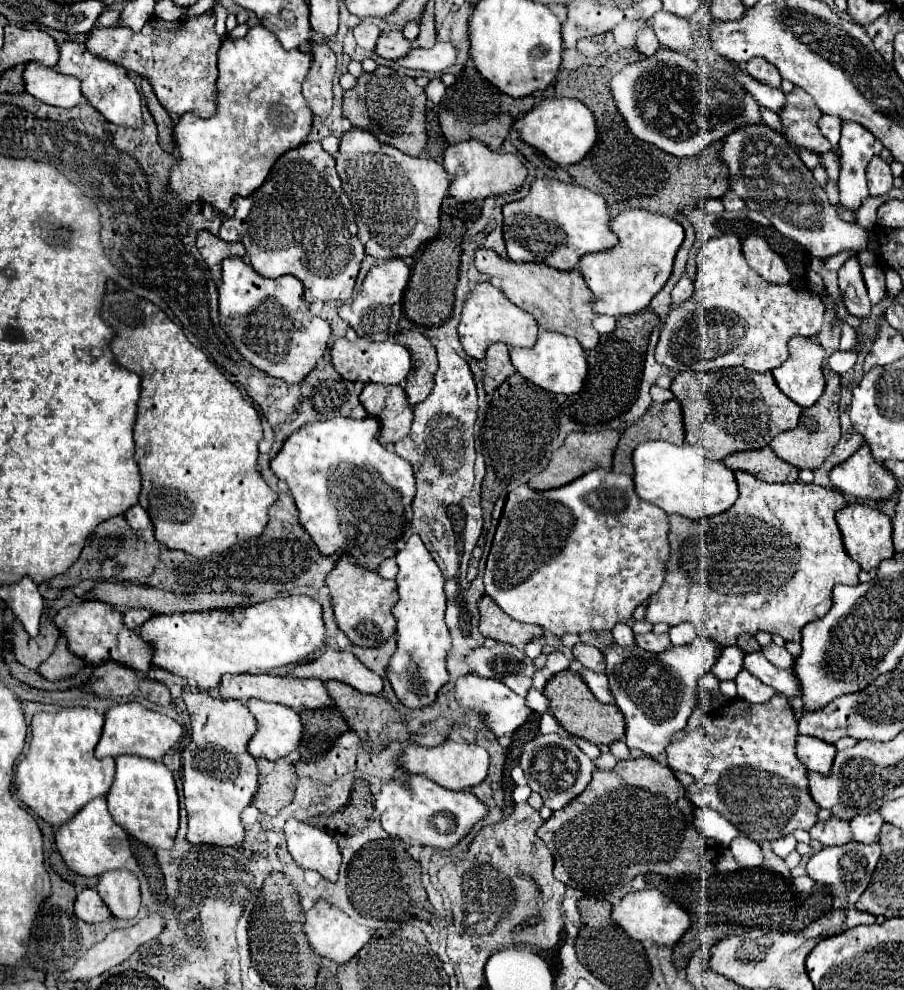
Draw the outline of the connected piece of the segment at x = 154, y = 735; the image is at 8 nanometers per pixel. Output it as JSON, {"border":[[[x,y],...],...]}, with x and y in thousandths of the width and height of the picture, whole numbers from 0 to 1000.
{"border":[[[137,709],[137,711],[128,711],[117,719],[117,731],[111,743],[111,749],[106,754],[106,766],[115,766],[115,764],[124,764],[131,766],[135,762],[150,762],[157,766],[166,766],[166,768],[179,768],[179,764],[199,747],[201,743],[201,733],[190,727],[184,721],[170,719],[153,709]]]}

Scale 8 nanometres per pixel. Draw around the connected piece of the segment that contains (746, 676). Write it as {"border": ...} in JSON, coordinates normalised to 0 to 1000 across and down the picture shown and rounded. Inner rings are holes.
{"border":[[[819,679],[814,683],[814,693],[816,693],[816,705],[823,705],[827,709],[841,711],[841,709],[852,707],[858,701],[854,695],[850,695],[847,691],[836,687],[836,683],[832,683],[830,679]]]}

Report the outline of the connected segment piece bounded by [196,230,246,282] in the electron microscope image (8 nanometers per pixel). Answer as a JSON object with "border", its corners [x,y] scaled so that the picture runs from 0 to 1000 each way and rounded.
{"border":[[[221,232],[219,234],[219,253],[226,261],[226,265],[230,267],[235,281],[241,285],[246,279],[246,263],[252,259],[270,259],[272,253],[265,244],[248,244],[241,238],[232,236],[230,232]]]}

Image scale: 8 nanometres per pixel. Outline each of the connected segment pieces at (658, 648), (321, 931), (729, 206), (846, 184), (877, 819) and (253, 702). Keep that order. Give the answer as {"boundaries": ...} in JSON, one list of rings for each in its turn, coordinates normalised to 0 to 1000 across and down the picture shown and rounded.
{"boundaries":[[[[723,638],[704,640],[701,646],[704,646],[704,651],[706,651],[710,657],[717,657],[717,659],[735,659],[735,657],[741,655],[739,640],[723,640]]],[[[352,909],[350,915],[336,923],[336,927],[338,927],[336,929],[336,941],[338,941],[338,947],[341,947],[343,956],[347,958],[347,962],[358,966],[358,968],[369,970],[372,974],[383,974],[412,947],[412,939],[396,933],[385,923],[381,923],[378,919],[369,917],[367,913],[363,913],[358,909]]],[[[805,192],[796,202],[799,202],[799,206],[801,206],[801,210],[803,210],[805,214],[810,214],[810,212],[821,212],[821,210],[823,210],[823,202],[819,202],[819,198],[814,198],[810,192]]],[[[947,123],[931,125],[931,139],[927,145],[929,154],[929,206],[949,212],[956,200],[960,200],[958,190],[958,170],[965,162],[967,137]]],[[[962,820],[962,822],[954,822],[940,828],[940,836],[945,842],[947,851],[954,853],[965,853],[971,848],[973,844],[973,836],[976,836],[978,828],[973,824],[973,820]]],[[[277,705],[272,713],[288,731],[283,743],[274,749],[274,760],[281,766],[308,768],[332,754],[336,733],[325,715],[285,705]]]]}

